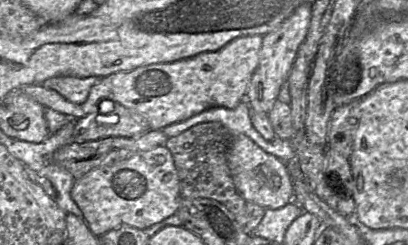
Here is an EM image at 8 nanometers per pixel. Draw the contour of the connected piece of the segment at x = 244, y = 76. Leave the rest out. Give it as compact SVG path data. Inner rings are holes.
M261 35L242 36L217 51L200 53L175 62L156 63L117 72L100 79L91 88L86 102L82 105L68 101L57 91L42 84L24 86L19 92L44 107L66 114L73 120L97 113L99 103L108 99L142 115L150 130L162 130L204 110L214 107L234 109L240 102L245 101L250 81L259 63L261 47Z

